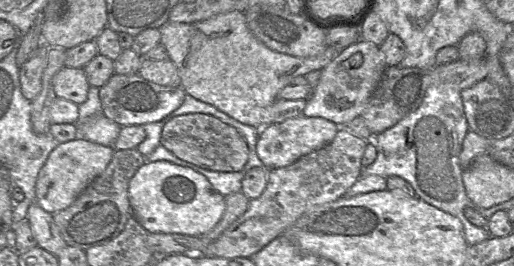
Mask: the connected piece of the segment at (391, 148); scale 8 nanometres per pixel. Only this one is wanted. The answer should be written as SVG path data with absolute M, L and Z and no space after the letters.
M434 84L427 88L420 105L394 126L373 135L377 147L375 161L363 168L363 175L379 175L387 179L398 176L409 182L416 196L427 203L458 217L464 227L468 245L478 244L492 235L475 226L464 214L464 208L474 206L463 181L464 167L460 153L469 131L460 89L449 84Z

